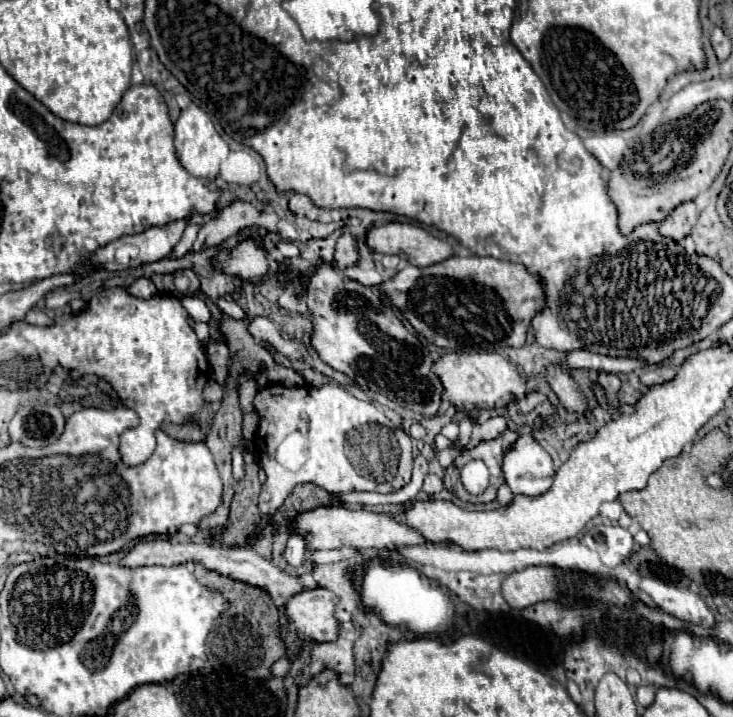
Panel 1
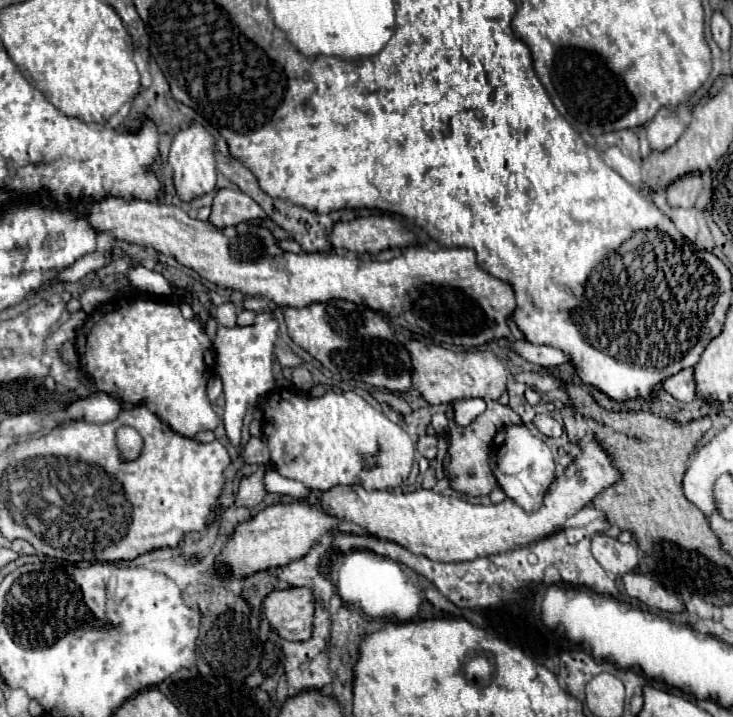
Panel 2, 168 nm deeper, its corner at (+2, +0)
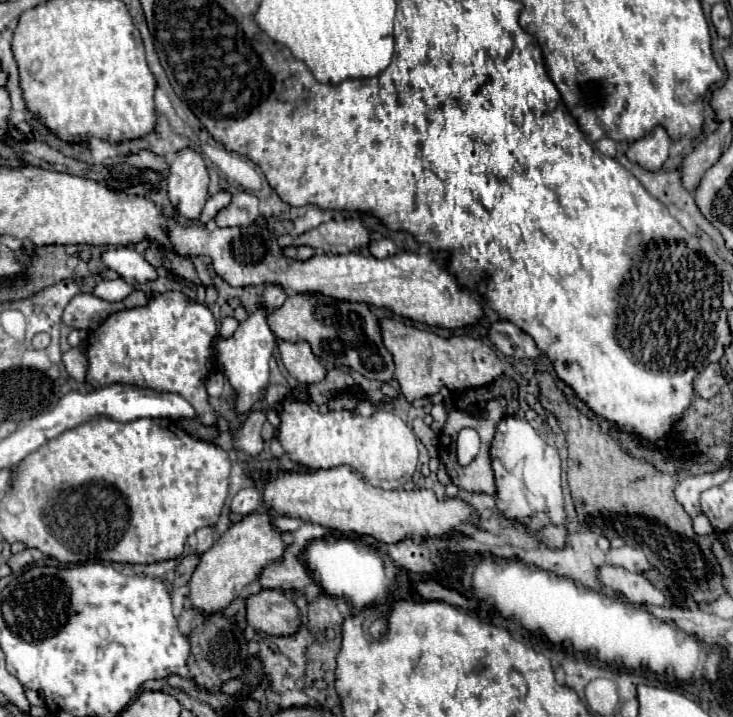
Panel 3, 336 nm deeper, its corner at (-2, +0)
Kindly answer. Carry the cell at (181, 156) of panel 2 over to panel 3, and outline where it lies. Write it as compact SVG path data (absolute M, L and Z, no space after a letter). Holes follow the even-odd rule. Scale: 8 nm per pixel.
M185 148L177 154L167 176L167 194L175 212L185 220L199 220L207 200L209 174L199 152Z

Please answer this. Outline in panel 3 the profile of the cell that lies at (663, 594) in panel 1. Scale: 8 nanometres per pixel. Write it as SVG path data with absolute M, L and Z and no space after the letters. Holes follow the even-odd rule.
M603 564L599 568L599 580L601 580L601 584L623 594L633 604L645 604L645 606L649 606L649 604L663 606L665 604L663 592L657 590L643 574L627 572L621 566Z

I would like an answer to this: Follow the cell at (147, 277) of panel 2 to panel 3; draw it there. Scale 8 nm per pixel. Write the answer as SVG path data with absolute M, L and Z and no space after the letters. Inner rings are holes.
M109 248L101 254L101 264L109 270L115 270L129 284L143 284L147 280L155 280L155 268L143 258L143 254L133 248Z

